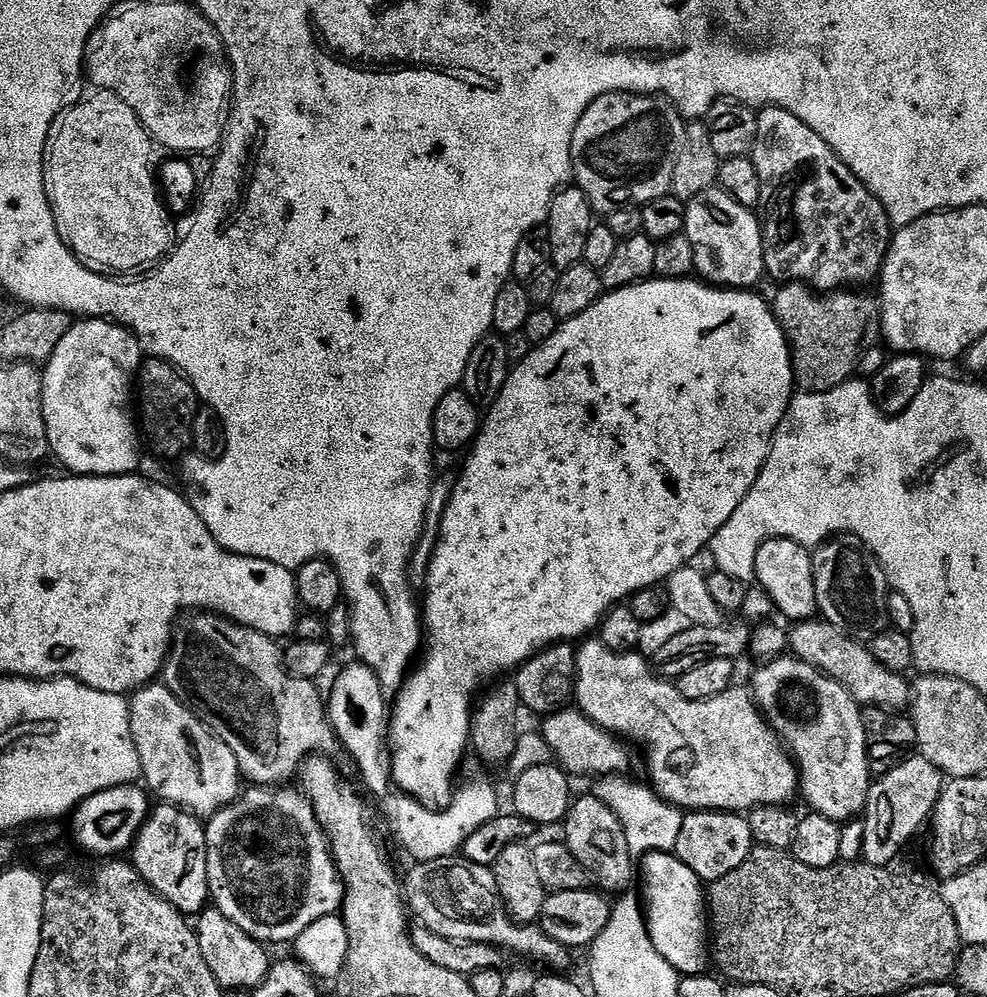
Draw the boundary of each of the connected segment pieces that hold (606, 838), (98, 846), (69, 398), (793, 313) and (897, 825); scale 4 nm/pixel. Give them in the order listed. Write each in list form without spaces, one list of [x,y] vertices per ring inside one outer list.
[[[593,794],[577,795],[572,801],[572,809],[568,811],[567,818],[562,822],[563,828],[563,843],[568,845],[570,854],[578,858],[578,862],[586,870],[589,881],[601,893],[624,894],[631,889],[628,887],[632,884],[632,876],[634,880],[634,864],[632,868],[634,857],[627,846],[622,822],[618,820],[614,811],[606,806],[606,802],[599,800]]]
[[[125,786],[102,790],[80,803],[75,809],[76,840],[88,852],[100,856],[96,858],[116,858],[127,853],[136,843],[136,836],[148,820],[150,803],[149,793],[140,786]]]
[[[84,318],[79,322],[73,323],[72,329],[58,342],[58,350],[48,359],[47,364],[43,365],[42,375],[44,385],[42,386],[42,410],[44,411],[44,421],[46,422],[46,434],[48,435],[48,447],[51,455],[57,456],[65,464],[69,473],[78,476],[131,476],[137,471],[140,464],[140,448],[136,445],[138,440],[138,424],[128,413],[128,399],[134,396],[134,381],[137,379],[142,363],[142,349],[135,336],[127,328],[111,320],[97,320],[95,318]]]
[[[786,284],[777,287],[776,297],[771,297],[770,307],[782,326],[792,351],[792,378],[800,392],[829,392],[848,383],[857,375],[862,356],[881,343],[880,301],[875,295],[863,296],[860,290],[819,293],[806,284]]]
[[[919,754],[909,756],[879,777],[868,791],[867,808],[862,813],[865,824],[863,863],[879,868],[889,867],[893,863],[891,860],[919,834],[920,827],[931,821],[945,783],[946,776],[938,766]]]

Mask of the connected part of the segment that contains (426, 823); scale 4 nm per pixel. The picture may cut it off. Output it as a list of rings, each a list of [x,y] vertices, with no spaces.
[[[476,780],[457,791],[450,806],[442,811],[430,811],[412,797],[399,797],[394,806],[396,836],[401,846],[417,863],[437,863],[449,859],[454,852],[459,853],[466,839],[482,828],[486,822],[500,814],[501,808],[494,789],[484,780]]]

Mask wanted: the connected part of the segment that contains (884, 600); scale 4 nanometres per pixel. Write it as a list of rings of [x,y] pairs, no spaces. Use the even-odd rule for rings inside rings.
[[[832,538],[815,549],[812,565],[814,566],[814,590],[819,615],[830,626],[842,630],[851,640],[870,642],[878,634],[889,631],[888,623],[888,579],[880,568],[876,557],[863,544],[852,538]]]

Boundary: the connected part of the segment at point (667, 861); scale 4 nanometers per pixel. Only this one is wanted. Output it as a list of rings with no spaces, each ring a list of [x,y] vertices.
[[[651,852],[643,857],[638,876],[644,879],[642,908],[648,922],[648,936],[654,942],[654,950],[674,966],[681,977],[699,976],[710,964],[704,951],[710,948],[710,920],[706,915],[706,888],[672,852]]]

